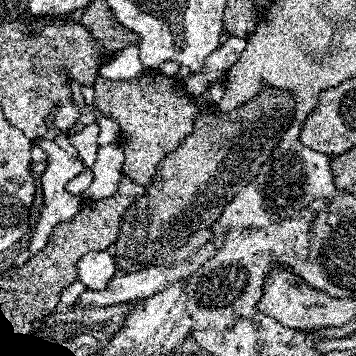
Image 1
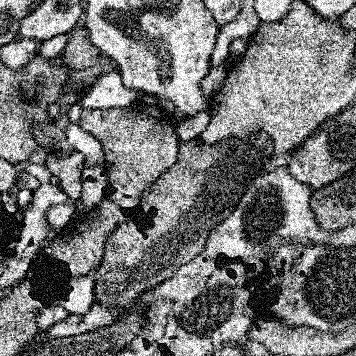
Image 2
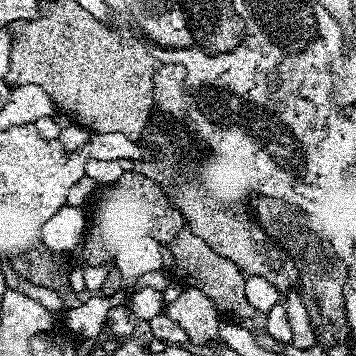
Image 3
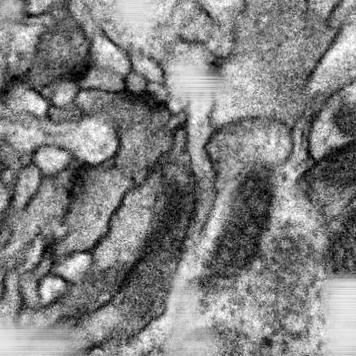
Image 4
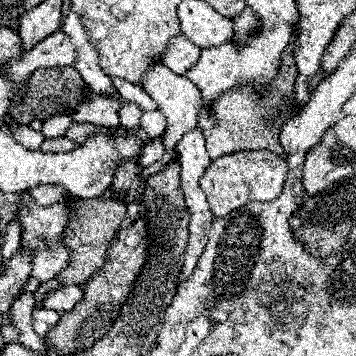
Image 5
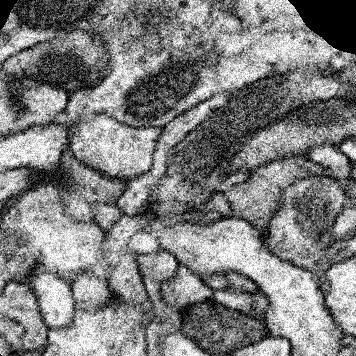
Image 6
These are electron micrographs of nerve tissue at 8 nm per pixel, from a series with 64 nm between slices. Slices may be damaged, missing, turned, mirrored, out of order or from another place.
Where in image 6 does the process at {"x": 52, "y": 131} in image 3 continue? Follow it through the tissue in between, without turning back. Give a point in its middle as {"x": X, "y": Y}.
{"x": 90, "y": 290}

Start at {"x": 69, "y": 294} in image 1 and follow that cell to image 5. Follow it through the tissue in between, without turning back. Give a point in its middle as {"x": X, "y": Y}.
{"x": 45, "y": 320}

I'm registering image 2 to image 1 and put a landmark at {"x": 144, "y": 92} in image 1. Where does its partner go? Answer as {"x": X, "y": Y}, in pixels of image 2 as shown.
{"x": 129, "y": 120}

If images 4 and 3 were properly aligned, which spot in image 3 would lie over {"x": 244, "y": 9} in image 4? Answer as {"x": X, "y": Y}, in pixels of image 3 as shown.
{"x": 33, "y": 87}

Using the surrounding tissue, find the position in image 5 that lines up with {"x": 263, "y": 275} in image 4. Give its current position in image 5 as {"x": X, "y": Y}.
{"x": 258, "y": 309}

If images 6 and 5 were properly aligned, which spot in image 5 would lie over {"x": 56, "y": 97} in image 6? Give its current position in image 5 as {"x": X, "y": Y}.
{"x": 316, "y": 186}

